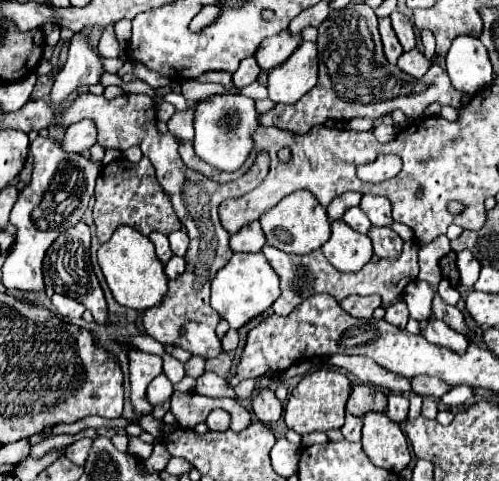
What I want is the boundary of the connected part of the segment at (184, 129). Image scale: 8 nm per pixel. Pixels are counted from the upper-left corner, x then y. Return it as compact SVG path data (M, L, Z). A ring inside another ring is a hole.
M187 106L185 112L177 112L167 122L169 132L183 140L193 140L193 106Z

